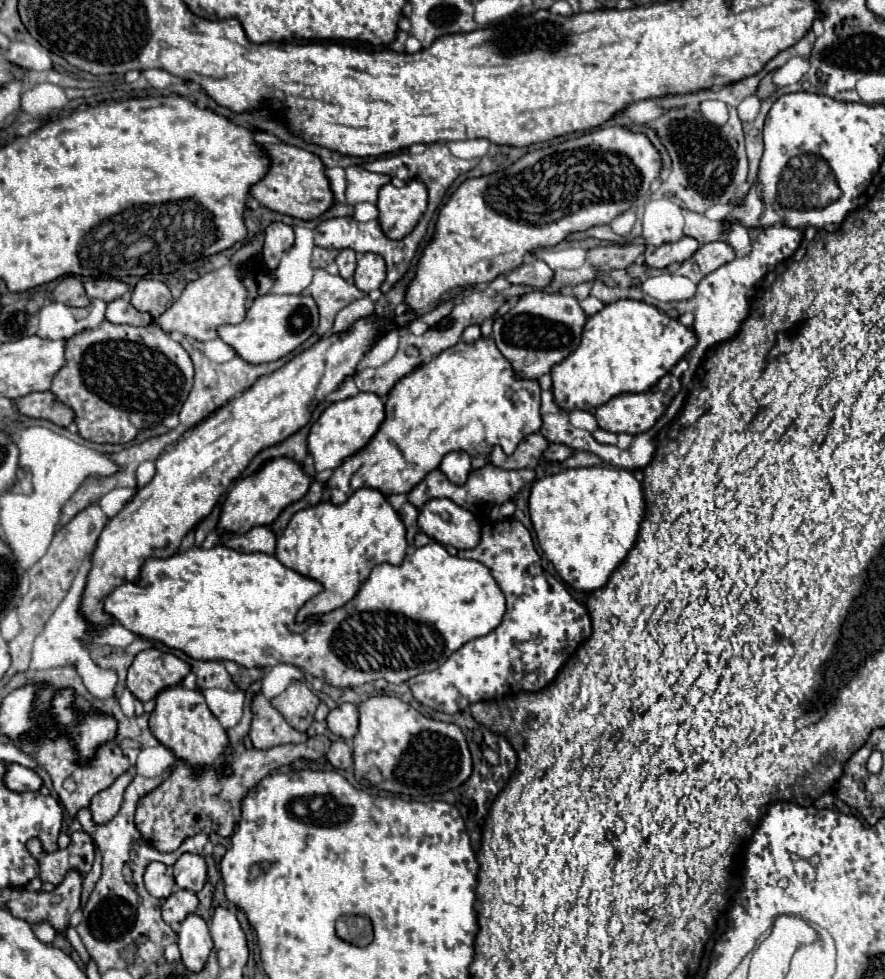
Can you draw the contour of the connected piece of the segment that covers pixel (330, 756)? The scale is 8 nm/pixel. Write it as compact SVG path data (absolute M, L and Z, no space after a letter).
M335 740L335 742L331 744L329 752L327 752L327 760L329 760L335 768L339 768L339 770L349 768L349 766L353 764L353 754L351 754L347 742L345 742L345 740Z

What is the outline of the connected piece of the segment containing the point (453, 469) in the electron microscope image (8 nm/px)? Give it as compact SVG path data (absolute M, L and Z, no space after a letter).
M449 452L439 466L453 484L465 484L471 472L471 456L467 452Z

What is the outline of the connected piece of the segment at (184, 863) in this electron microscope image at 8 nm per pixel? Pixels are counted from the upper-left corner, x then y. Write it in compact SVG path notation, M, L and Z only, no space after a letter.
M183 854L173 864L173 874L179 888L185 888L189 892L199 892L207 882L207 864L203 856Z

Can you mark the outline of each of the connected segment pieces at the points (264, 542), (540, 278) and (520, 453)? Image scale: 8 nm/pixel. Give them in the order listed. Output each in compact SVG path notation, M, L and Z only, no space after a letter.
M255 526L247 534L223 534L221 542L237 552L275 552L275 534L269 526Z
M529 258L529 260L525 260L525 264L517 266L515 270L509 270L505 274L505 278L511 284L525 284L525 286L533 286L533 288L545 288L551 282L553 272L543 260Z
M539 432L529 434L511 456L507 456L501 448L493 448L491 452L491 462L499 468L505 470L519 470L519 468L535 468L545 452L545 448L549 446L549 440L545 440L545 436L541 436Z

